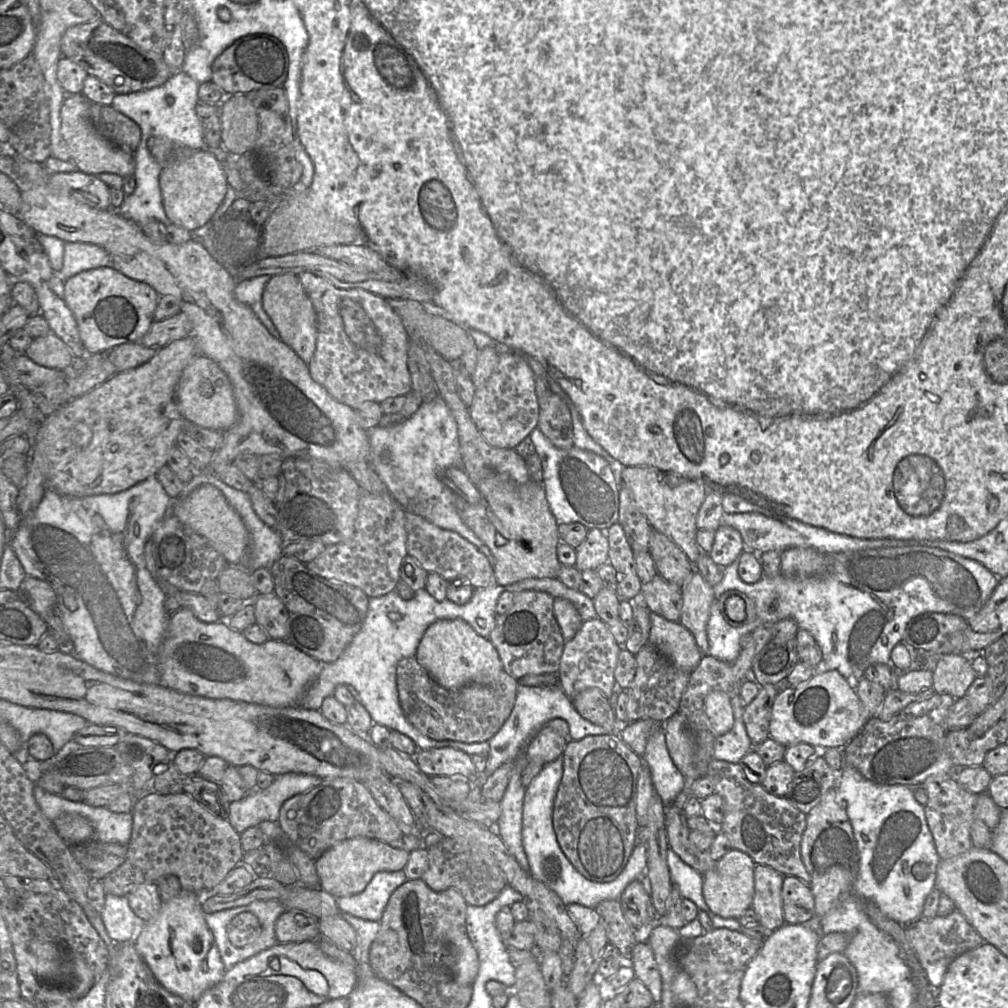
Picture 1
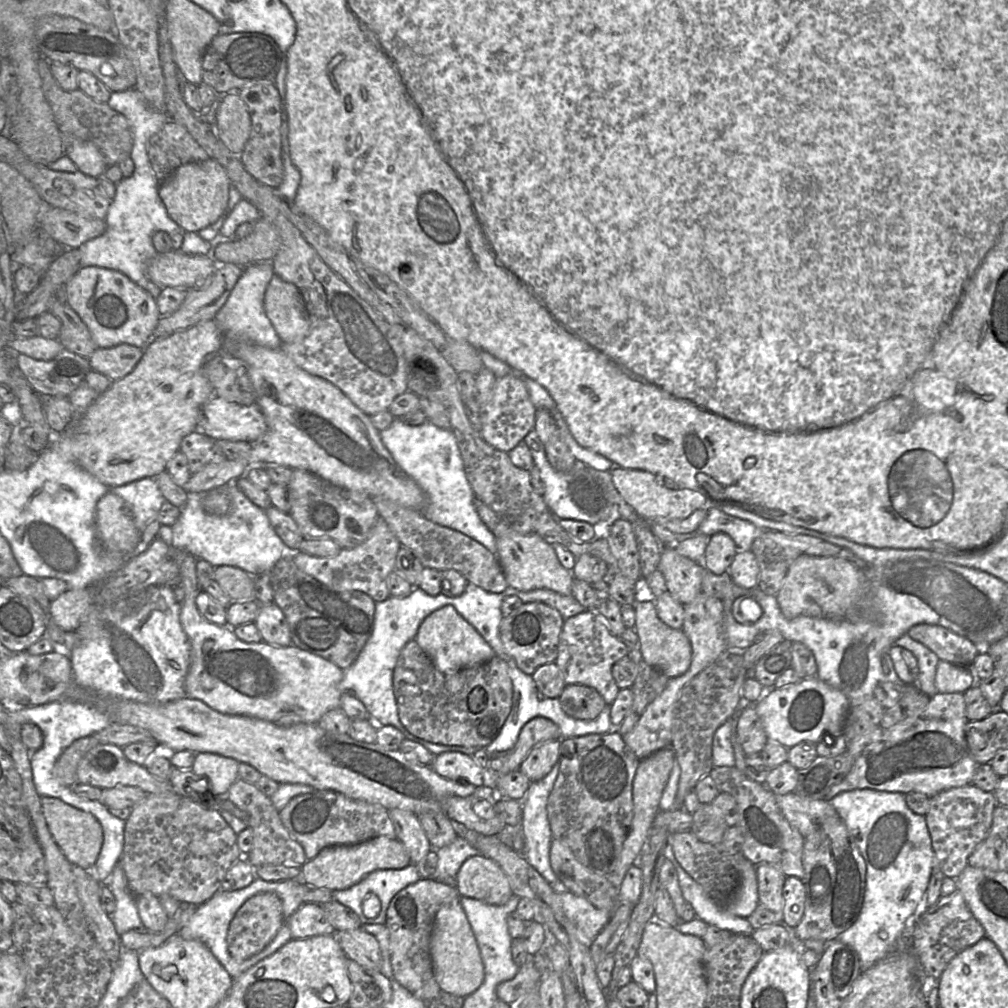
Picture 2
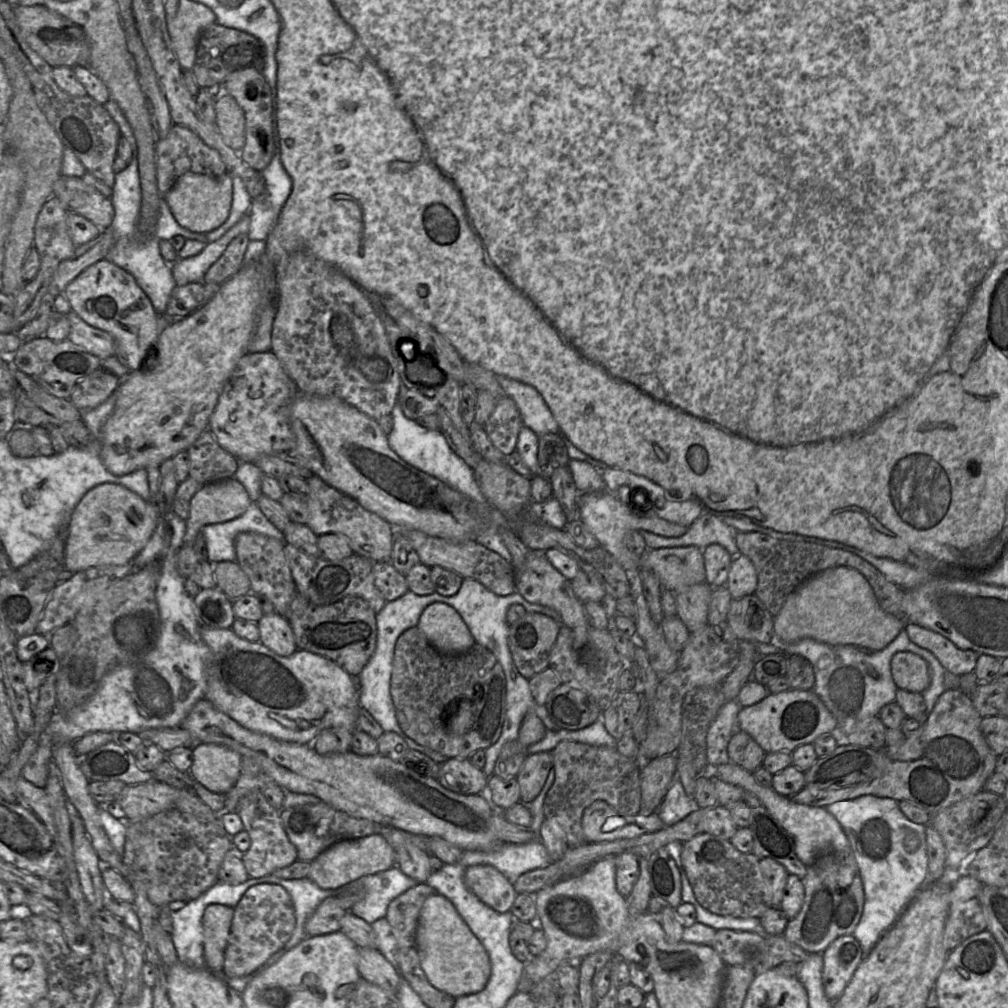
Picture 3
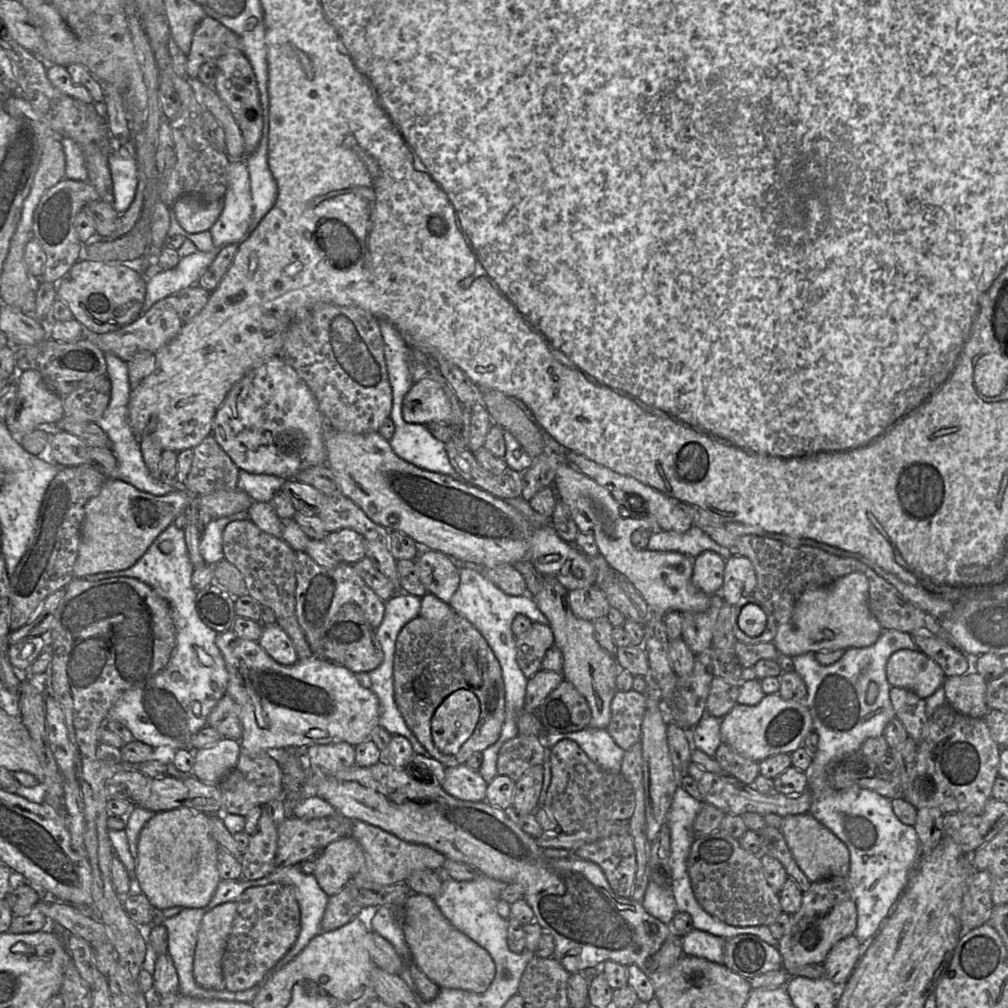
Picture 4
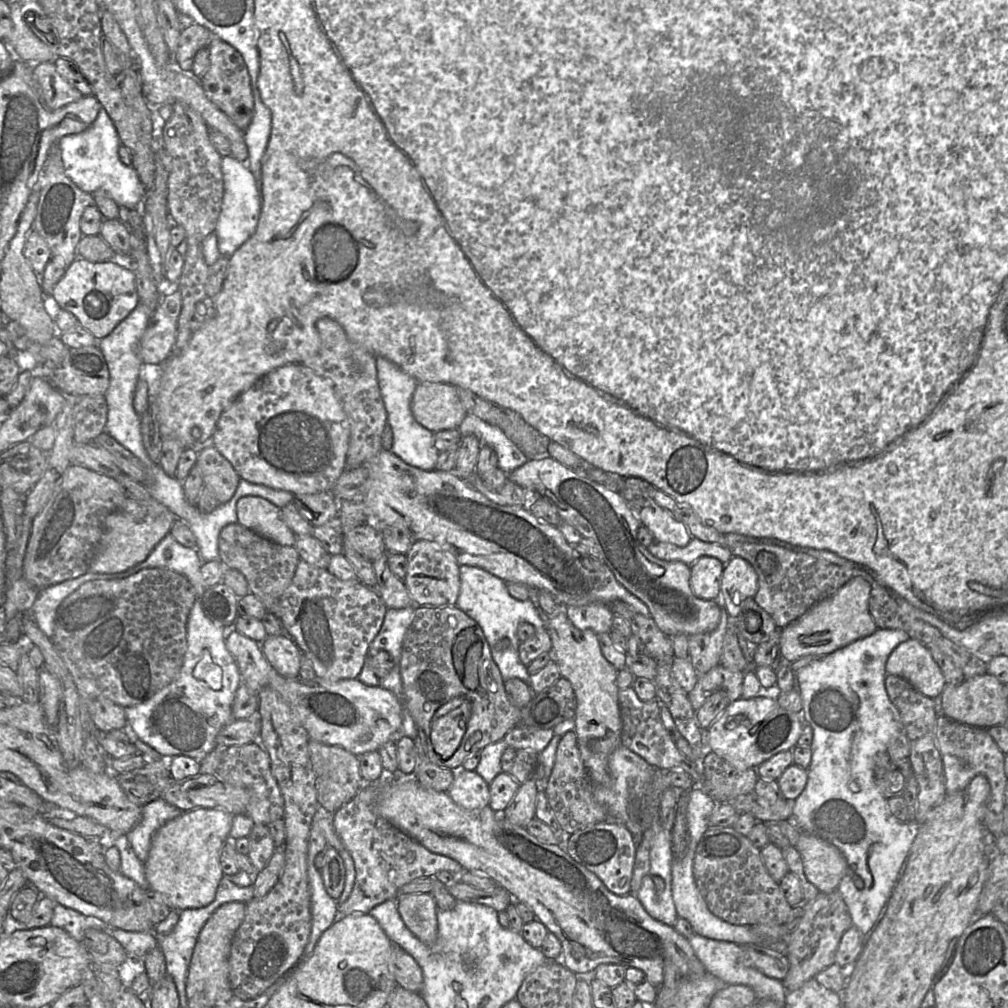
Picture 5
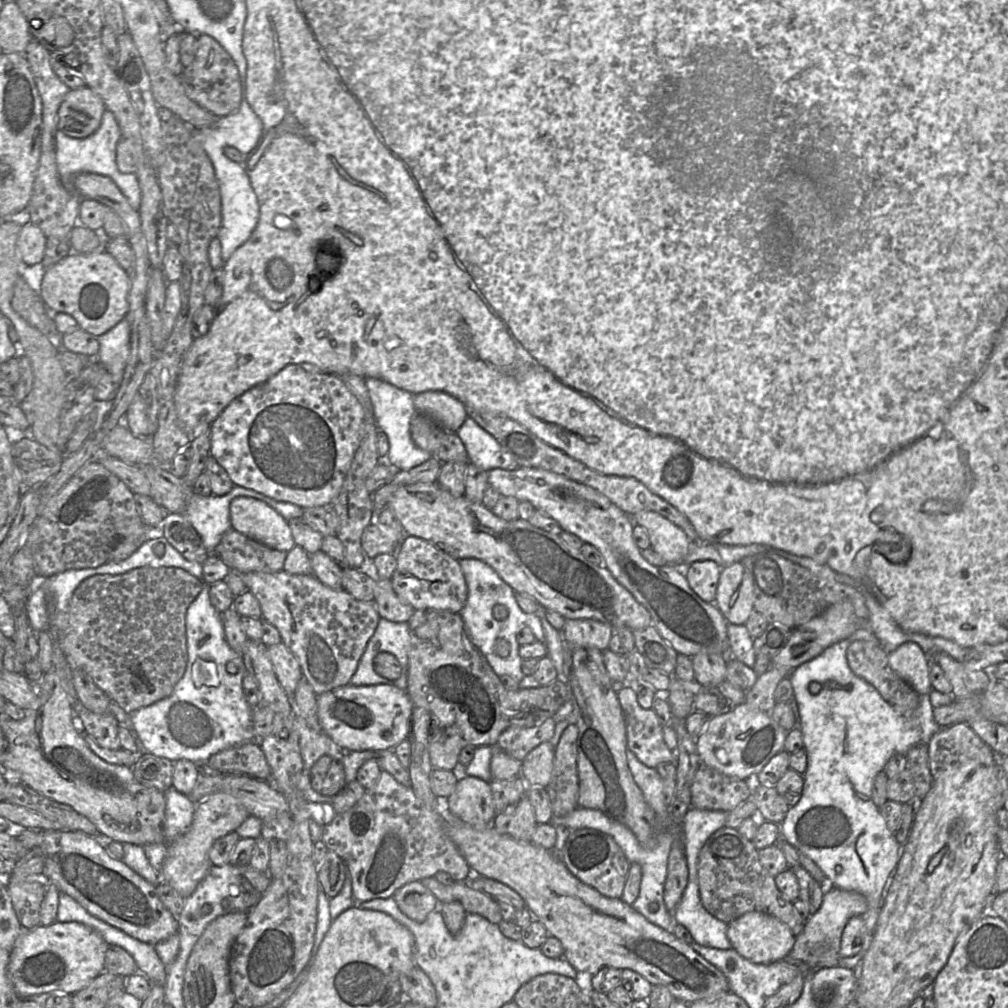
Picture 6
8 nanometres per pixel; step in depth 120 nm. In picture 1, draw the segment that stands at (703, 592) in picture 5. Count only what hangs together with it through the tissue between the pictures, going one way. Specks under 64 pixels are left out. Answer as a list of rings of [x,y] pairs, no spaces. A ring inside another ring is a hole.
[[[721,525],[715,531],[711,559],[722,567],[727,567],[740,557],[745,550],[742,536],[738,530],[731,526]]]

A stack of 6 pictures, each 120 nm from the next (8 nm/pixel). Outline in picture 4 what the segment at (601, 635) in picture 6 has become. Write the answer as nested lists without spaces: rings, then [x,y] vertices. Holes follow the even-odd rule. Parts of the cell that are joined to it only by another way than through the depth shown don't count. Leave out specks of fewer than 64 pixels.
[[[595,585],[568,591],[568,603],[574,615],[591,622],[607,617],[611,607],[604,593]]]

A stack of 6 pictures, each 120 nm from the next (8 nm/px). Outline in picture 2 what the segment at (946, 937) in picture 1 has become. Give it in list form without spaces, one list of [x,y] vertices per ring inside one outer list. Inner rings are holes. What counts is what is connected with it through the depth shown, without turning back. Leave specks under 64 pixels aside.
[[[959,889],[941,897],[928,907],[914,925],[914,953],[923,969],[928,983],[937,983],[949,962],[961,951],[986,937],[985,930],[970,911]]]

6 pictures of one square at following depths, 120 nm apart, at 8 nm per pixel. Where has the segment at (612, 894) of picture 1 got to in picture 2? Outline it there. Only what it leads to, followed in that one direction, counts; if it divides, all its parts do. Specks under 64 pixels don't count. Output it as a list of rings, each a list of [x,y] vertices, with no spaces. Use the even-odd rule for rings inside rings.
[[[557,762],[552,770],[541,780],[531,782],[528,792],[522,801],[522,821],[521,829],[523,835],[523,850],[522,854],[532,865],[535,870],[556,890],[567,890],[559,881],[556,874],[553,872],[550,863],[550,847],[553,835],[550,828],[550,823],[547,816],[548,797],[553,789],[555,781],[559,773],[559,762]]]

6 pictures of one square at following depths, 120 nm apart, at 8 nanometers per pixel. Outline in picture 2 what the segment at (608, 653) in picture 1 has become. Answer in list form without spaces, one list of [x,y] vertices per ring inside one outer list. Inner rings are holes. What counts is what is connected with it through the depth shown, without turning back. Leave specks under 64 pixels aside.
[[[586,610],[580,614],[564,620],[560,633],[558,654],[555,664],[563,674],[566,685],[579,684],[595,689],[604,699],[606,705],[611,706],[620,689],[617,687],[612,676],[614,664],[626,657],[628,648],[620,637],[611,634],[607,623],[596,610]]]

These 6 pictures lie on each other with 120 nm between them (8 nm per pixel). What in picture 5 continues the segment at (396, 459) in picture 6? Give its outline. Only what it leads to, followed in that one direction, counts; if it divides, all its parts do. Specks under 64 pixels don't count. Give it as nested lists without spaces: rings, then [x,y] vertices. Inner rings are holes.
[[[376,357],[377,380],[387,412],[387,424],[393,431],[390,451],[406,464],[421,470],[434,470],[439,451],[434,444],[434,433],[421,426],[411,412],[412,396],[418,381],[386,358]]]

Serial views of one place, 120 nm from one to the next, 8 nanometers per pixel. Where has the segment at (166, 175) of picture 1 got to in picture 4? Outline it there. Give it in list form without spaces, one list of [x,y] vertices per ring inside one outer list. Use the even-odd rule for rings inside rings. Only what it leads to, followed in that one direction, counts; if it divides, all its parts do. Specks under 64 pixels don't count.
[[[189,194],[179,197],[172,210],[181,227],[189,233],[210,230],[223,210],[223,200],[204,203]]]

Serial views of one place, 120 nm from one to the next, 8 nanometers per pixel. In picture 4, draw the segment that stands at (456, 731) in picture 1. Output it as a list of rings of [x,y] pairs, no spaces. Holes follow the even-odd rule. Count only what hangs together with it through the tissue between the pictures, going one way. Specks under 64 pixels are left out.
[[[451,612],[451,614],[440,622],[432,622],[430,620],[427,620],[426,618],[422,617],[421,615],[418,615],[417,617],[410,620],[399,632],[397,640],[396,640],[396,648],[395,648],[395,654],[394,654],[394,665],[393,665],[393,679],[394,679],[394,699],[398,706],[398,709],[400,710],[407,726],[412,731],[412,733],[415,735],[419,743],[425,748],[425,750],[428,752],[429,756],[431,756],[434,759],[437,759],[441,764],[443,764],[446,768],[450,767],[456,767],[459,765],[465,764],[468,759],[474,755],[477,752],[483,752],[488,747],[494,745],[497,740],[500,738],[500,735],[502,733],[503,724],[505,721],[505,714],[506,714],[506,701],[505,701],[505,687],[504,682],[502,678],[502,672],[500,664],[495,657],[492,649],[484,639],[484,637],[481,635],[481,633],[464,617],[460,616],[456,612]],[[459,689],[465,689],[473,692],[480,702],[480,716],[479,721],[477,723],[477,726],[473,732],[473,734],[470,736],[470,738],[465,742],[465,744],[460,748],[460,750],[453,755],[446,755],[439,751],[439,749],[435,746],[433,739],[432,739],[432,733],[431,733],[431,719],[433,717],[434,712],[438,708],[438,706],[444,701],[446,697],[448,697],[453,692],[459,690]]]

